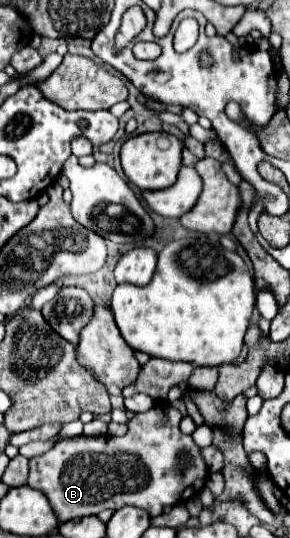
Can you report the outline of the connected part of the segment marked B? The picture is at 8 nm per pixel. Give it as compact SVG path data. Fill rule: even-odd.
M154 403L154 407L150 411L138 413L138 417L134 415L130 419L130 429L124 437L70 437L64 439L60 443L56 443L48 453L30 459L30 477L28 477L28 485L42 491L52 509L56 511L58 519L70 521L76 517L86 517L86 515L96 515L104 509L120 509L124 505L136 505L140 509L148 509L152 517L160 515L162 509L166 505L176 505L176 503L184 503L188 499L192 499L194 495L198 495L198 491L204 487L206 475L208 475L208 467L202 459L202 449L192 441L192 437L182 435L178 429L182 415L180 411L168 403ZM186 449L192 455L192 465L186 473L178 473L178 453Z

